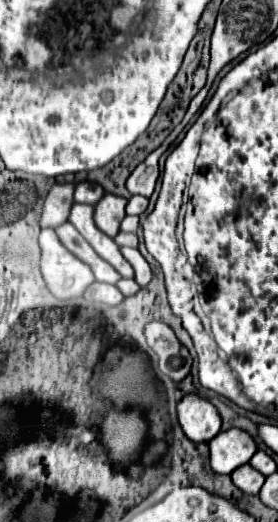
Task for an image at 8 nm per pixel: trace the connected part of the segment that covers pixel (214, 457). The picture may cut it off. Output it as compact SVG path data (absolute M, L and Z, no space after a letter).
M242 429L220 431L210 443L210 465L214 473L232 473L256 453L254 439Z

